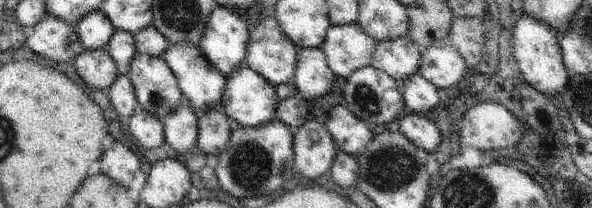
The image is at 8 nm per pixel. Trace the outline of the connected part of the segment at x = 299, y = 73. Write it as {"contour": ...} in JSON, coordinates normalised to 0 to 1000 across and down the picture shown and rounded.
{"contour":[[[544,226],[505,240],[497,385],[503,457],[515,486],[557,452],[566,365]]]}

